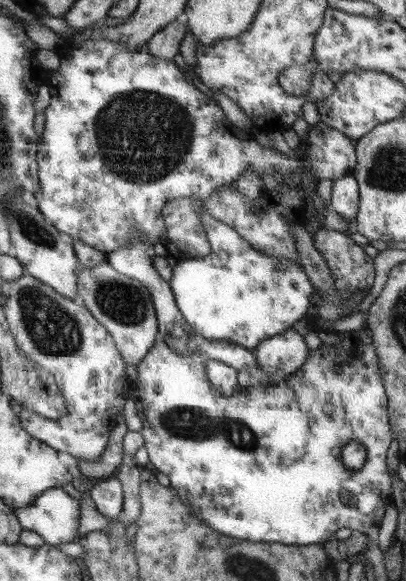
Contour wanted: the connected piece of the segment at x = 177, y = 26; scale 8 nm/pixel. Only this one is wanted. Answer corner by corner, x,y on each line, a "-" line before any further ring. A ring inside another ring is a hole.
179,17
169,22
161,33
153,36
153,39
148,42
148,51
150,51
152,57
172,61
179,54
181,43
186,33
186,20

